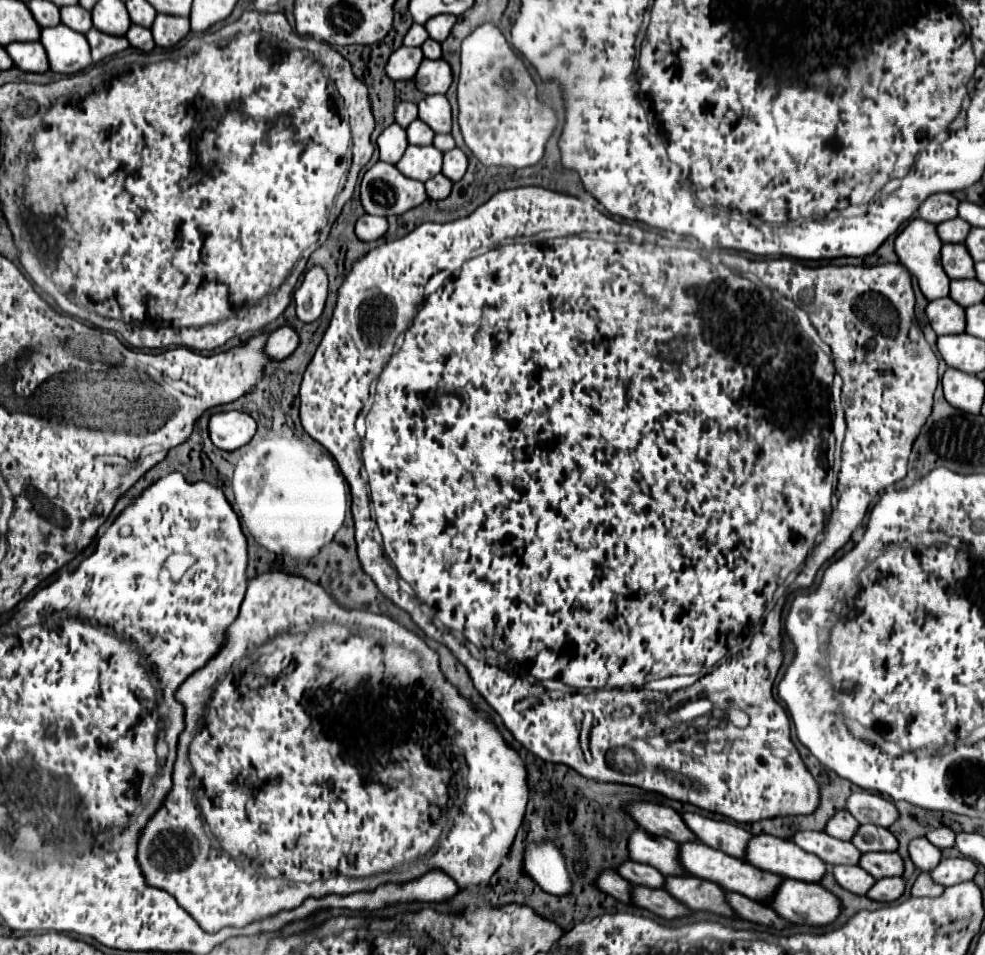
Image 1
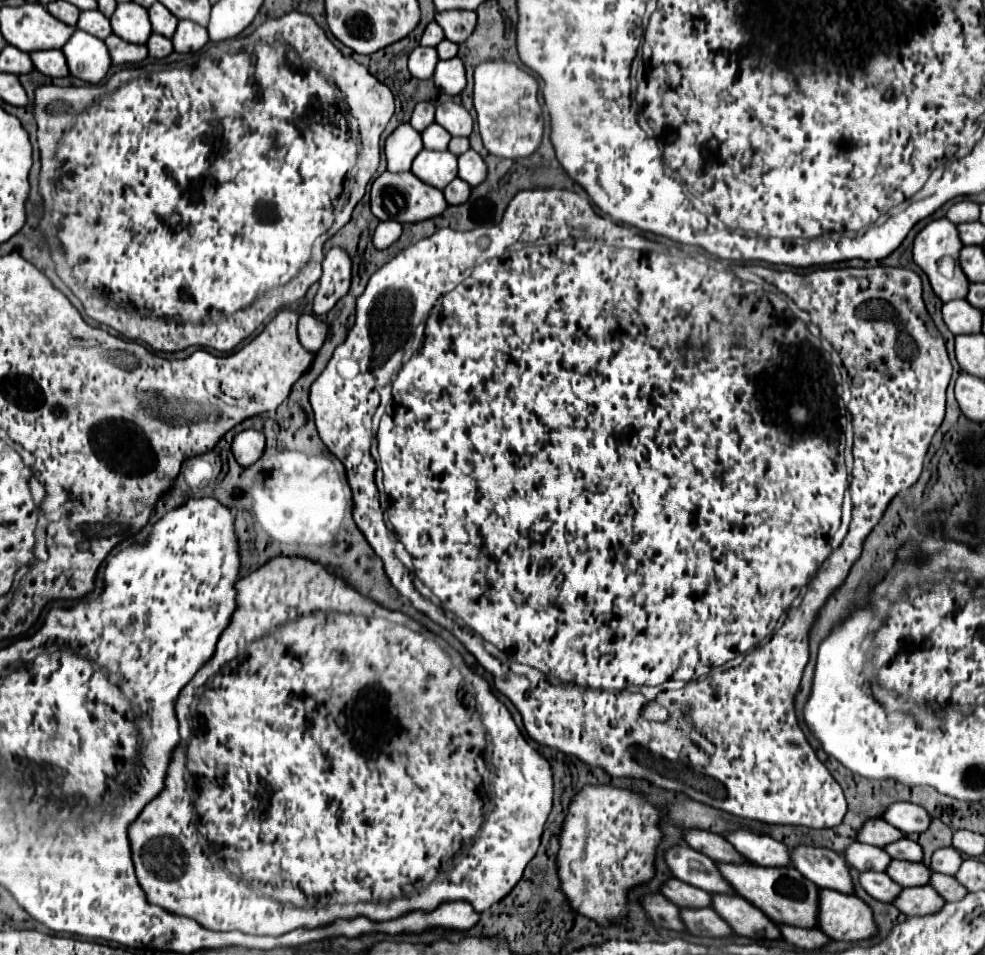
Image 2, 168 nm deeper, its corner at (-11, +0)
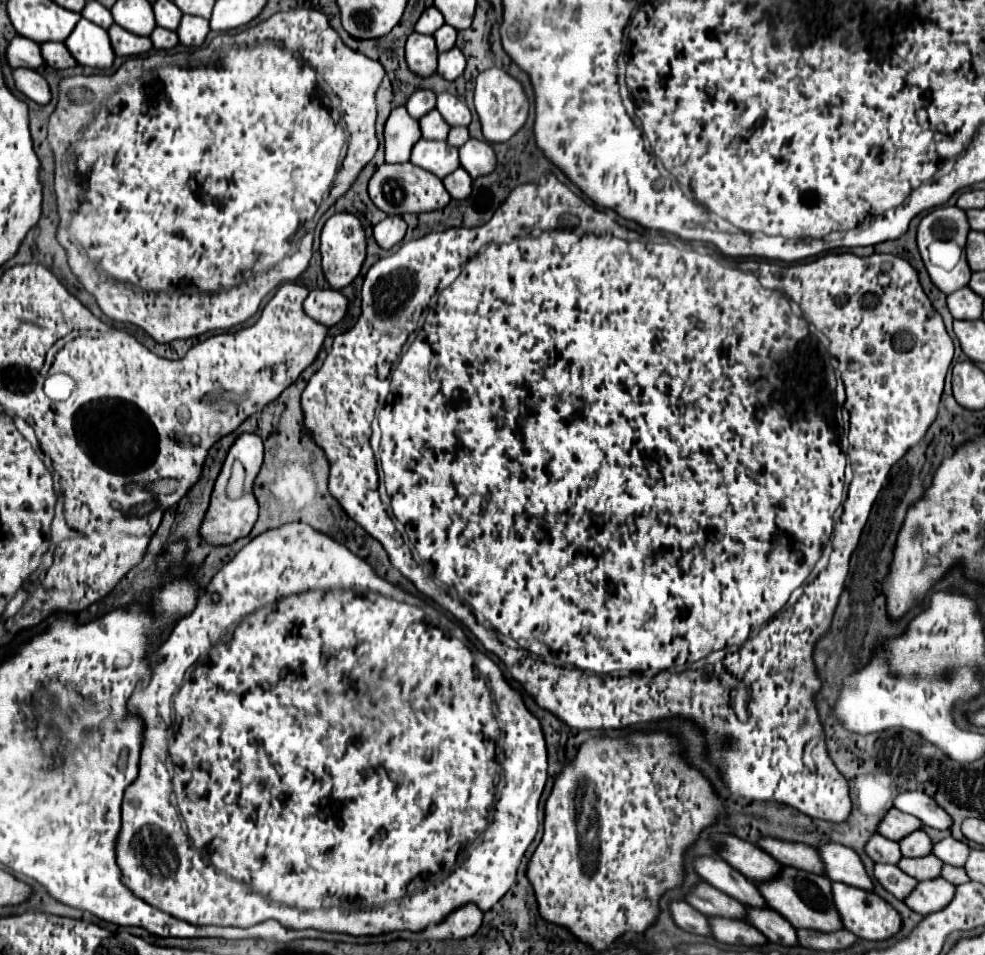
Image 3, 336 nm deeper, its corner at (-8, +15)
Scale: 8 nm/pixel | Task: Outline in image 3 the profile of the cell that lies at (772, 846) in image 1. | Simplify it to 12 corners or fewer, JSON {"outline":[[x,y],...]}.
{"outline":[[831,842],[819,846],[829,880],[873,890],[861,858]]}

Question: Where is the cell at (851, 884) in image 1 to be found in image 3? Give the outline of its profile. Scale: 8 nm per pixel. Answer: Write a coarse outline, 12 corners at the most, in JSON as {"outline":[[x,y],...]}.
{"outline":[[875,864],[875,878],[899,900],[919,880],[893,864]]}

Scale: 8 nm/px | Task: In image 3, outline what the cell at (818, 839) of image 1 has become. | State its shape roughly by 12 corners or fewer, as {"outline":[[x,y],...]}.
{"outline":[[875,834],[867,846],[873,862],[897,864],[899,844]]}

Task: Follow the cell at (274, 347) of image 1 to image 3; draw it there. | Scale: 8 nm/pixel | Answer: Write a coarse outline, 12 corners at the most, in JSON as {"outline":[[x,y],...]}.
{"outline":[[333,288],[311,290],[305,312],[325,326],[341,322],[349,300]]}

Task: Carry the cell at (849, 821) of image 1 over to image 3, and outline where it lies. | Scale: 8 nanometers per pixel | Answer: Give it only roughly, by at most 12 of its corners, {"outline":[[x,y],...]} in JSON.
{"outline":[[891,808],[879,824],[879,834],[899,842],[923,828],[921,820]]}

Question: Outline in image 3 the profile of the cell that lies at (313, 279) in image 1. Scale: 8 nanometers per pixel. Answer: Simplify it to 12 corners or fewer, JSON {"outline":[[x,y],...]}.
{"outline":[[333,214],[321,230],[331,288],[357,278],[367,254],[361,220]]}

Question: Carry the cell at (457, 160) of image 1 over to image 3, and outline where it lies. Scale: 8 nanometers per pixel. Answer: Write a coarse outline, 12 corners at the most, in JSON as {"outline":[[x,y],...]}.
{"outline":[[471,138],[459,148],[459,160],[471,178],[497,166],[491,144]]}

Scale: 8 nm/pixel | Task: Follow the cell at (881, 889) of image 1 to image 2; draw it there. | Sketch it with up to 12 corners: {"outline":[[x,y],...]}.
{"outline":[[904,887],[894,905],[904,915],[928,915],[944,905],[930,887]]}

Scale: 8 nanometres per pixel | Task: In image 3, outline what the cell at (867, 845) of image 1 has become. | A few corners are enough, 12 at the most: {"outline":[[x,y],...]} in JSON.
{"outline":[[917,830],[901,842],[903,856],[921,858],[933,850],[931,838]]}

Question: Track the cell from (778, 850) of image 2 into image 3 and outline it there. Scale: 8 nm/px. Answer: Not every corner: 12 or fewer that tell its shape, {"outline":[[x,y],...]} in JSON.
{"outline":[[761,838],[759,848],[783,866],[825,874],[817,848]]}

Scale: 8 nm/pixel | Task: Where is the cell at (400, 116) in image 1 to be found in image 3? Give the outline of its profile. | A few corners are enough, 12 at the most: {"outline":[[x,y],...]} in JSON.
{"outline":[[417,90],[407,100],[413,118],[435,108],[435,92]]}

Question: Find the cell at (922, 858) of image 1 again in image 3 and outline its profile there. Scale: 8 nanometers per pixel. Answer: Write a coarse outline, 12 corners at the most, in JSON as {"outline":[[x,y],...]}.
{"outline":[[943,838],[933,854],[951,866],[963,866],[969,846],[955,838]]}

